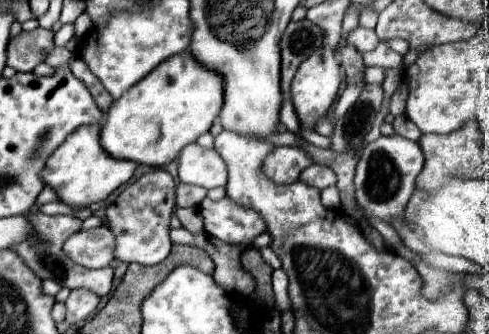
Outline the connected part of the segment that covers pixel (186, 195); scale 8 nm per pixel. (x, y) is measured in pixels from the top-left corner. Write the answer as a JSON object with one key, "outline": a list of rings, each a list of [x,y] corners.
{"outline":[[[179,184],[177,186],[177,206],[179,208],[193,208],[199,206],[199,202],[207,196],[205,188],[191,186],[191,184]]]}

